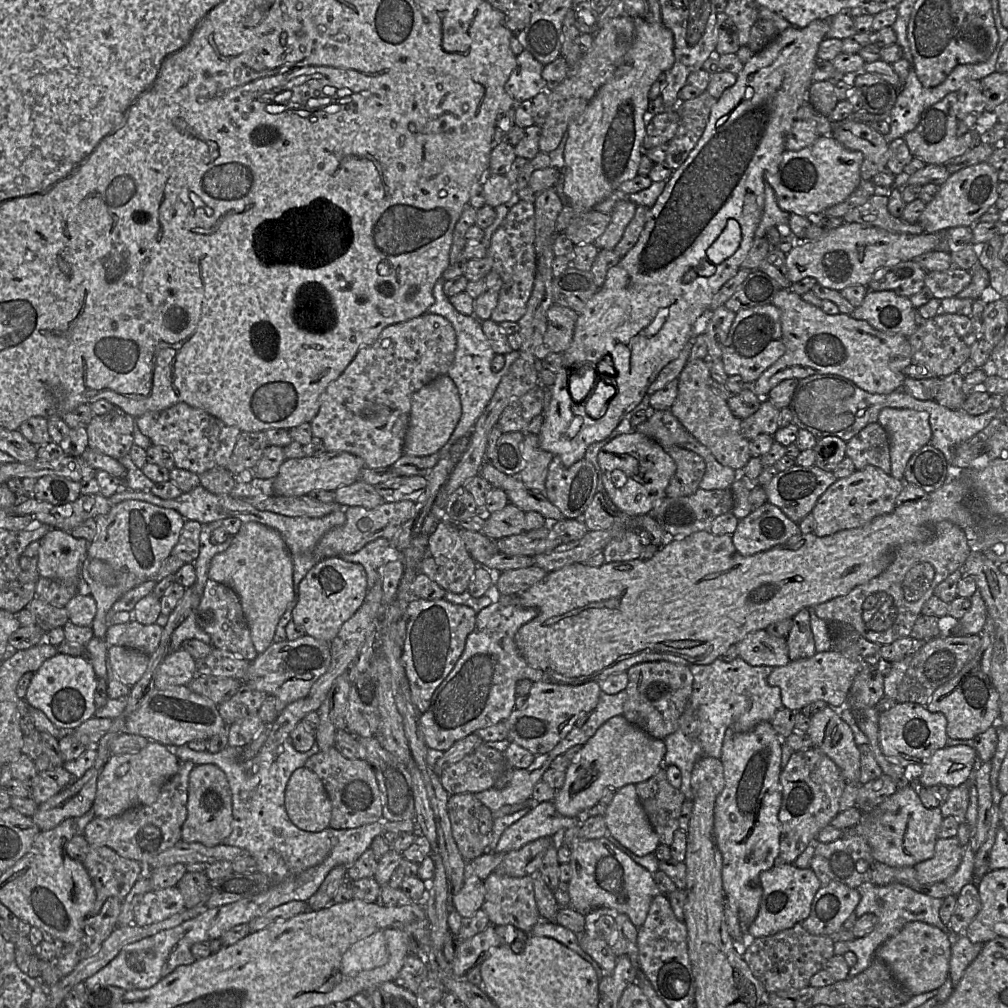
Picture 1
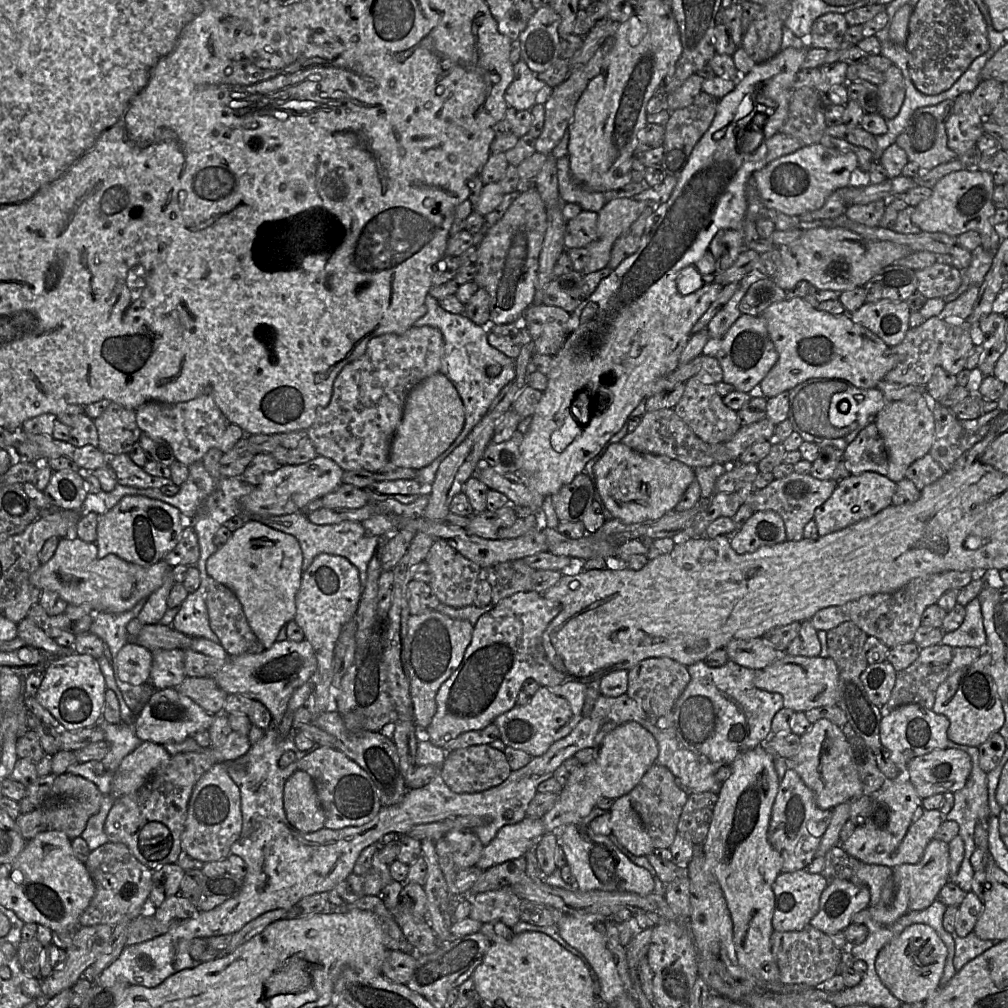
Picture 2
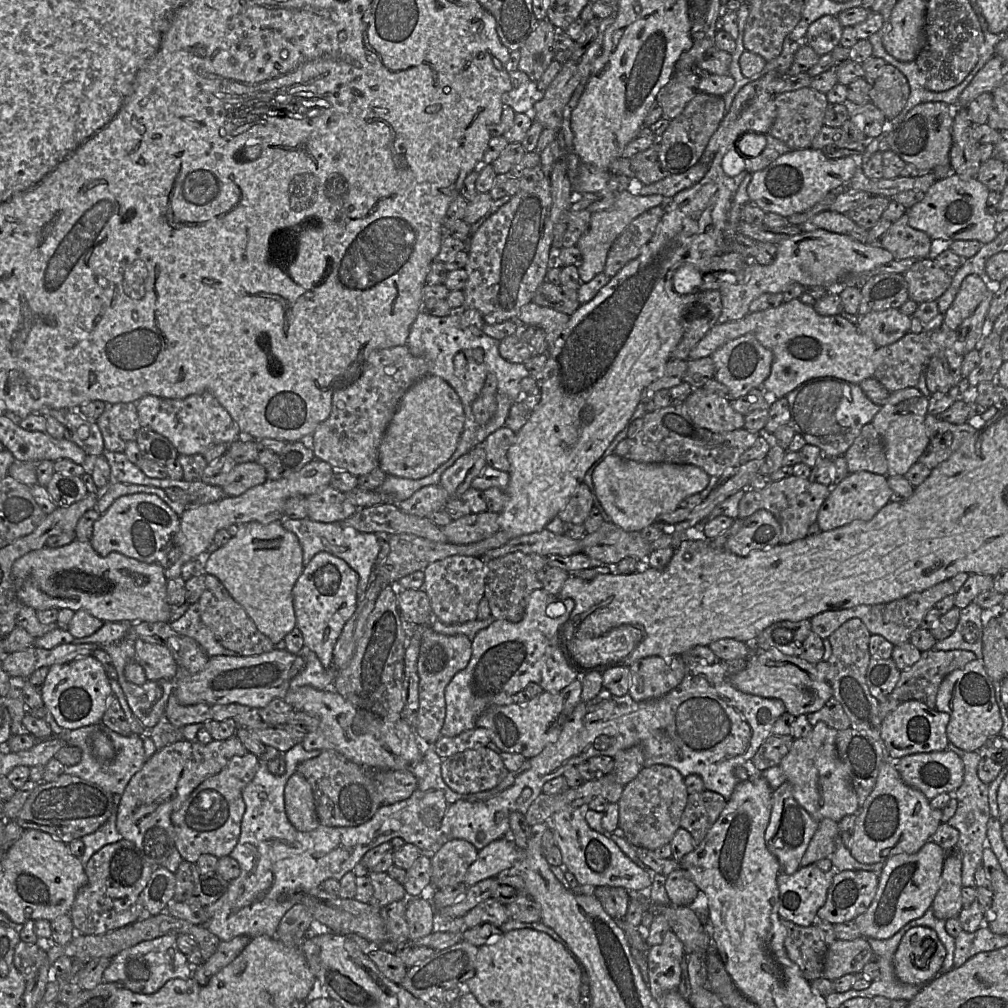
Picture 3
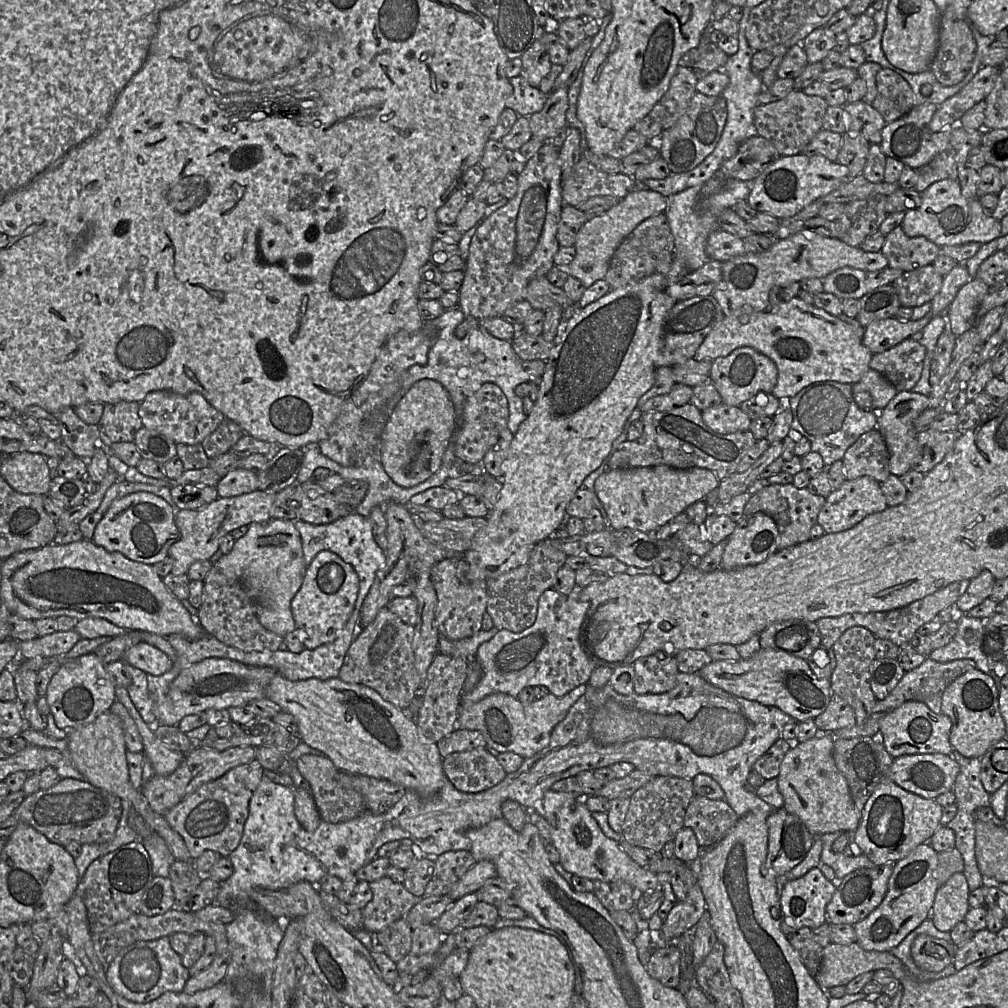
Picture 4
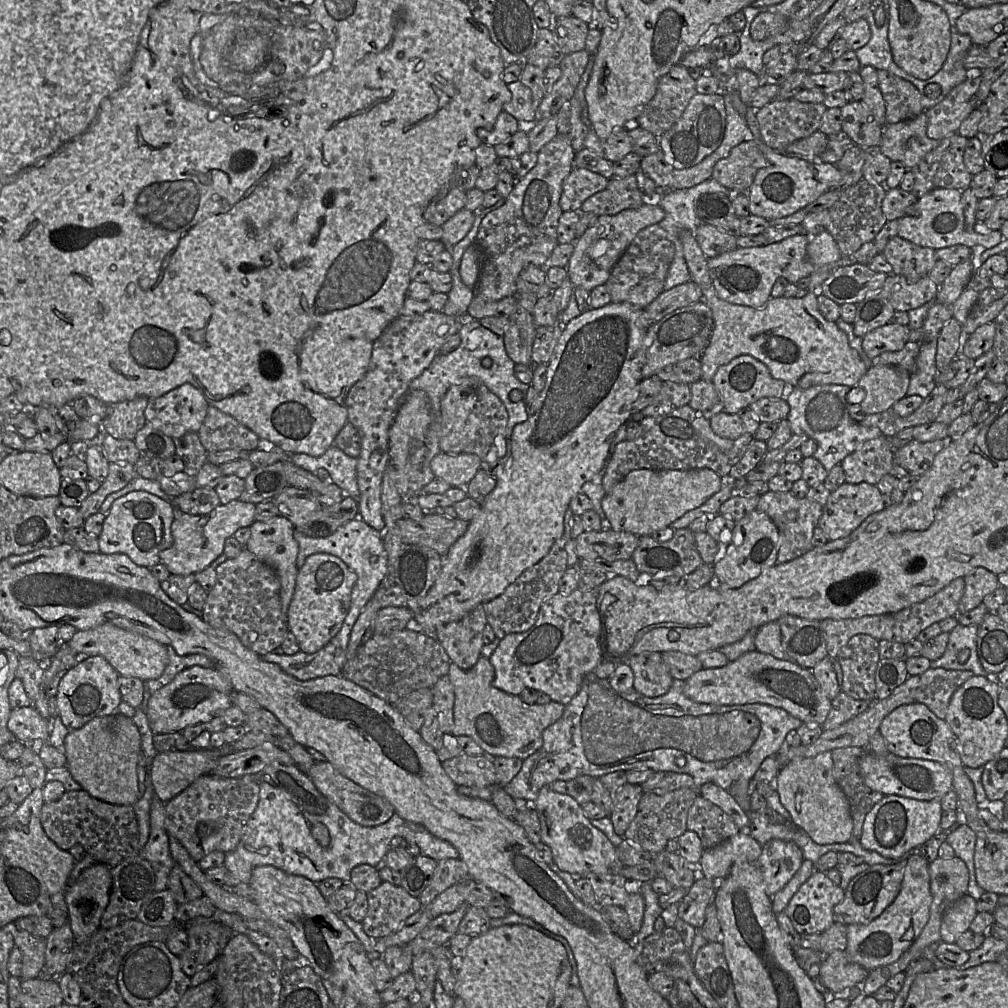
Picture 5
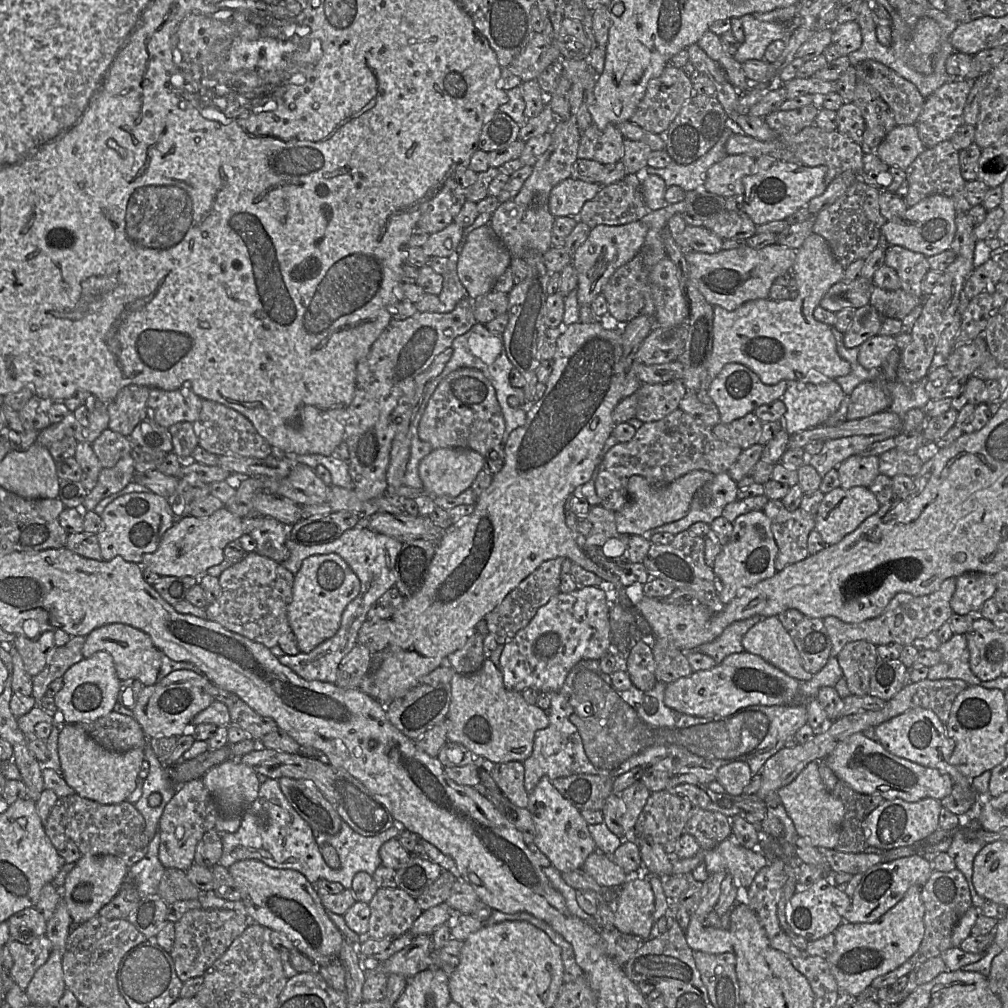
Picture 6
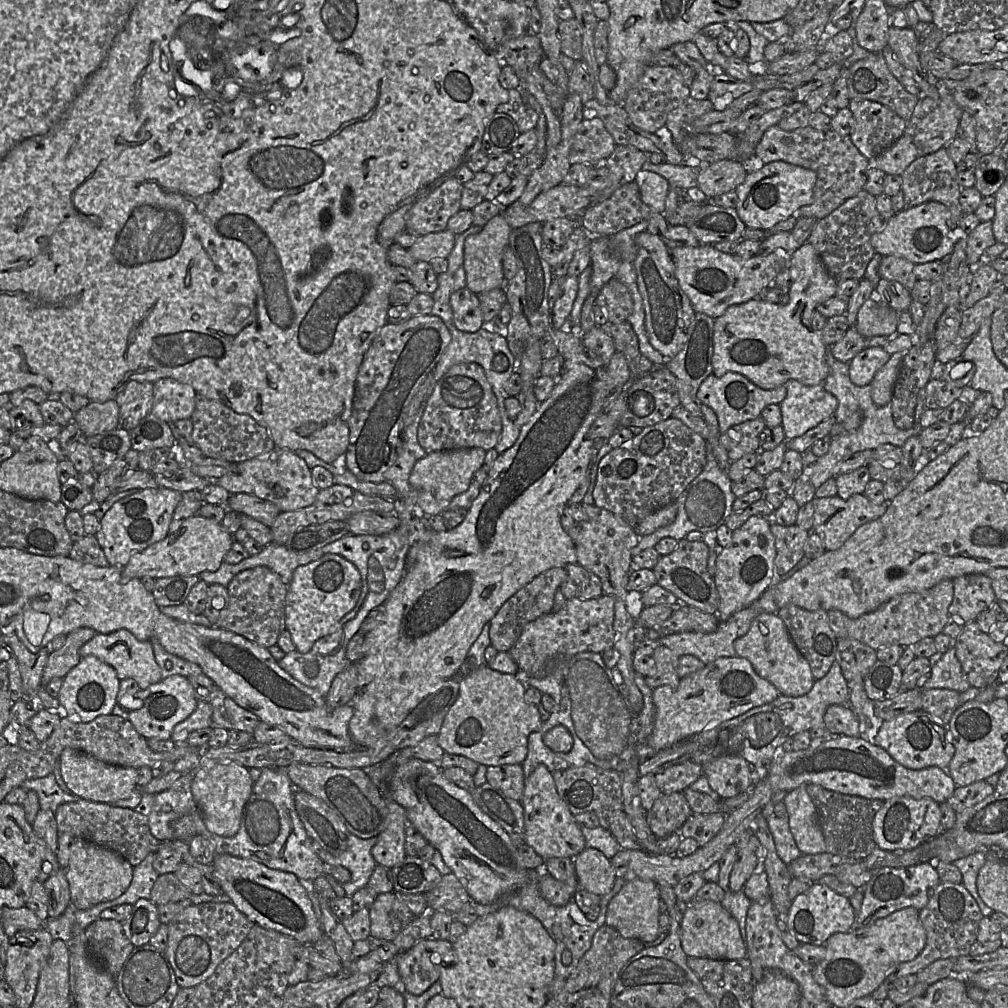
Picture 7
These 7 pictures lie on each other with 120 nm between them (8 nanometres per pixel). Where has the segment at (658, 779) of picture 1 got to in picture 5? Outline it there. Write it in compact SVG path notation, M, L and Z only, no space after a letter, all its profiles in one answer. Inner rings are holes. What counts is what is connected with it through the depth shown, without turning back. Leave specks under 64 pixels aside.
M680 788L664 794L643 793L637 814L623 839L651 854L663 851L669 840L678 839L687 831L688 812L697 796L697 791L691 788Z

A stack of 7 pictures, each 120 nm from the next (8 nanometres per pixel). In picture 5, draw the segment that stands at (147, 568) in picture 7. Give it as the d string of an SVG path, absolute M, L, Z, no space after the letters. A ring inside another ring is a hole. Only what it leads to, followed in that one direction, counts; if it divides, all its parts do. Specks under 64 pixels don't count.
M238 500L220 504L205 515L190 515L179 512L171 525L173 544L159 553L160 563L165 565L172 575L196 574L208 568L223 554L226 539L244 527L255 522L256 504Z

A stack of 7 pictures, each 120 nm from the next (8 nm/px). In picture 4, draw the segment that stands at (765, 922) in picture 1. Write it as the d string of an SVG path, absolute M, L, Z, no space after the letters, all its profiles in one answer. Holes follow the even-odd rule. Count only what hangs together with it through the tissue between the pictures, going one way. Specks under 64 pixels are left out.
M818 867L787 881L781 890L784 917L793 927L815 929L826 922L826 907L836 887Z

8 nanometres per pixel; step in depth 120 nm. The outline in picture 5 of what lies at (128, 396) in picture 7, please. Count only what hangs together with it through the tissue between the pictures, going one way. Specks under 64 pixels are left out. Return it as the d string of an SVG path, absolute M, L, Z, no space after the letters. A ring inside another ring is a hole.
M140 396L107 405L107 414L101 423L101 434L108 434L115 439L134 440L136 433L146 424L144 411L148 399Z

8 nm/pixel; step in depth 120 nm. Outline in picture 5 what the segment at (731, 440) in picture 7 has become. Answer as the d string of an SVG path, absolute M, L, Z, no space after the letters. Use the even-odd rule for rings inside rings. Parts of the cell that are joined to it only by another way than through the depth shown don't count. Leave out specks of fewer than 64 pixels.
M749 409L734 414L721 411L711 417L709 422L716 435L727 439L736 439L744 434L754 436L760 424Z

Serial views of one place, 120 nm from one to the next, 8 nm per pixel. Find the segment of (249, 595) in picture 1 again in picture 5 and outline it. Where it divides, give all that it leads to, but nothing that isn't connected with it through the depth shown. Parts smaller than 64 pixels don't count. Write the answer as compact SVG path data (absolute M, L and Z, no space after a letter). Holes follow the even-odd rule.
M276 516L268 521L255 521L250 527L251 536L245 549L253 553L260 561L270 566L277 573L280 580L280 600L283 613L287 614L292 601L296 578L299 569L296 565L299 546L294 538L294 525L282 516Z

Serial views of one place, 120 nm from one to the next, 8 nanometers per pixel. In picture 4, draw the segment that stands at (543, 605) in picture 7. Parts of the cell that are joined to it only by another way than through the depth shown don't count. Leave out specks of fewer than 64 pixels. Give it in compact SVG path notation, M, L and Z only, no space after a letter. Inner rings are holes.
M546 538L536 544L525 564L486 581L486 612L498 631L521 632L534 624L539 597L545 590L553 588L557 571L564 566L566 558L562 550L551 544L551 538Z

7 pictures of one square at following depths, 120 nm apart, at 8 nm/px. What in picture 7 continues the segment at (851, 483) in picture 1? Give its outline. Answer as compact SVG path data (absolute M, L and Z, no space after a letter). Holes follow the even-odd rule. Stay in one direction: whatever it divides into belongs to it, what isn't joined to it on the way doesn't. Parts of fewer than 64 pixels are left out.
M854 494L848 499L838 495L815 498L813 527L827 551L834 551L852 536L862 525L881 517L888 502L875 504L864 494Z

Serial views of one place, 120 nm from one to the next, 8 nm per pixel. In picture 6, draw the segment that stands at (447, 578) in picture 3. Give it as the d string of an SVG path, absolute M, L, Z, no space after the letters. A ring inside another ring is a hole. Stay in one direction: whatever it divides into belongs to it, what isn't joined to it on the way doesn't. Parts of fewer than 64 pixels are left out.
M477 631L467 640L465 645L448 655L452 668L459 674L472 674L480 669L485 658L484 637Z

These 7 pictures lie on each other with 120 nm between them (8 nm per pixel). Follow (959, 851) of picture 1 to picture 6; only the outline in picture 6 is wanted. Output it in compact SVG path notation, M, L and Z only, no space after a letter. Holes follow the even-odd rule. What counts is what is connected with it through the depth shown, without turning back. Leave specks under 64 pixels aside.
M917 885L911 886L904 897L875 922L842 922L834 931L834 950L826 959L839 993L856 998L876 977L902 965L918 950L924 932L924 904L921 887Z

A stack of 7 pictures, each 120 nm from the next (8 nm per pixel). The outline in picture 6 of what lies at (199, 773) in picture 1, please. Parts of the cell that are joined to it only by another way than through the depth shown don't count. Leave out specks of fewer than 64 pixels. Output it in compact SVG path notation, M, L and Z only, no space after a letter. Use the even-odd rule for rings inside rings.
M202 778L178 786L175 795L167 803L160 817L158 858L165 869L177 868L186 871L194 864L196 845L205 832L215 830L221 812Z

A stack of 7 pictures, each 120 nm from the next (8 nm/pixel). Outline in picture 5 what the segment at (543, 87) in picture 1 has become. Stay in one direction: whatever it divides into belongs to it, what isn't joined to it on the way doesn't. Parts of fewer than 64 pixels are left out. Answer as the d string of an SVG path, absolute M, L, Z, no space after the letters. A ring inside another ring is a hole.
M520 80L507 84L512 97L503 105L503 110L518 120L520 126L534 123L539 102L533 98L531 90Z

